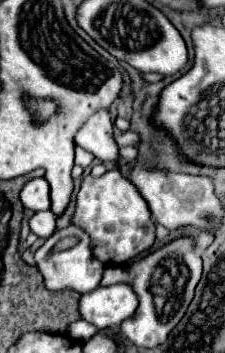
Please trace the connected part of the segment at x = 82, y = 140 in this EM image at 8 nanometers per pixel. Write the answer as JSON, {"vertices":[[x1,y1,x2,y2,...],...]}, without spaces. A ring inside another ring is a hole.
{"vertices":[[107,110,95,112,77,132,75,144,91,152,103,164,119,164,119,146,113,136,113,122]]}

